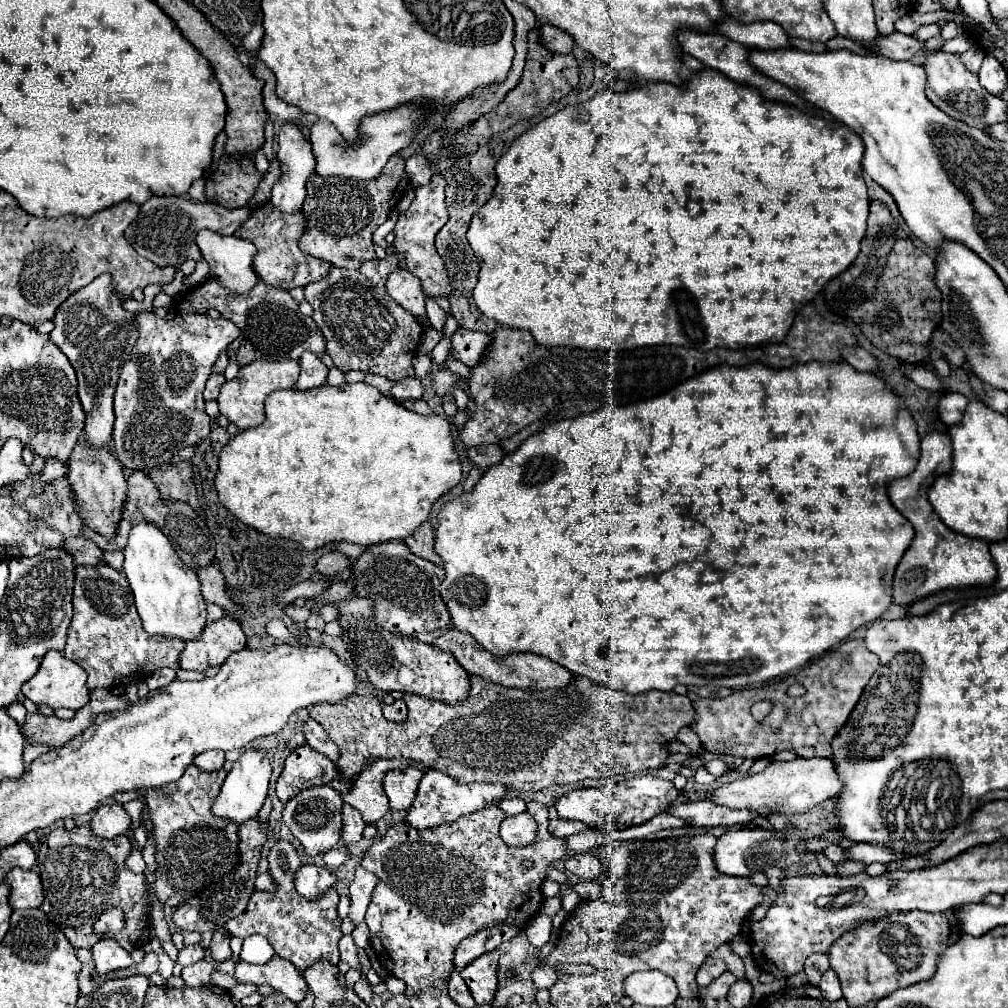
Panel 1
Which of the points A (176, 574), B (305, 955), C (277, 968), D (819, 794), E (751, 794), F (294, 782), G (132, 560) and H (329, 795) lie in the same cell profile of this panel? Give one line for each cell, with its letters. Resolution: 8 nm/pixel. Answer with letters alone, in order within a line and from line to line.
A G
B
C
D E
F
H

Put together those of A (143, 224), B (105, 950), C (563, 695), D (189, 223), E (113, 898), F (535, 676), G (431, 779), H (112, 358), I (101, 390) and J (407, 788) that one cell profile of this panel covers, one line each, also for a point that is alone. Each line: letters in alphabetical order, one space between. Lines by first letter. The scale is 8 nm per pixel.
A D
B
C
E
F
G
H I
J

